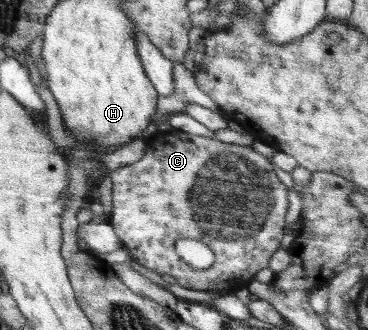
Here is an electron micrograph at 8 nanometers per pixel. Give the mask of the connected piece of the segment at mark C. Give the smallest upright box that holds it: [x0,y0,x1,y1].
[108,128,289,294]

